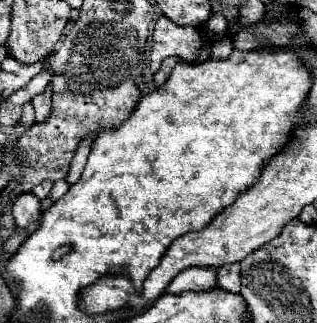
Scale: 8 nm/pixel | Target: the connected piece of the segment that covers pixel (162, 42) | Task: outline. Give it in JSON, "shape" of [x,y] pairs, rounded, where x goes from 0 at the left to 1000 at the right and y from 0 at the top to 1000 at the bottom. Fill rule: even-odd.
{"shape":[[[498,56],[479,105],[479,180],[473,217],[492,223],[505,192],[530,173],[568,173],[574,186],[618,198],[656,186],[656,130],[612,80],[555,80],[530,56]]]}

